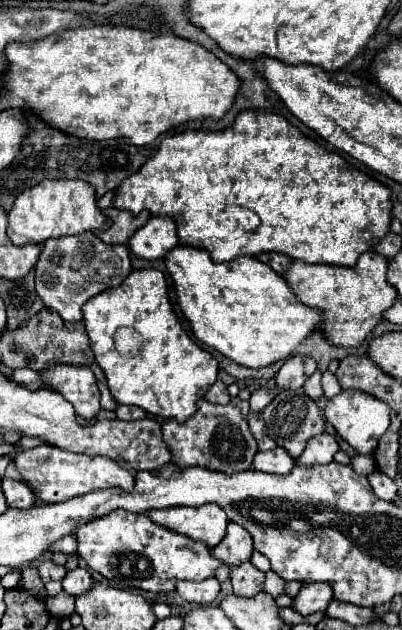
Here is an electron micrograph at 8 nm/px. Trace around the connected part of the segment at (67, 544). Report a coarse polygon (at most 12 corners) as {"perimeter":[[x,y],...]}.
{"perimeter":[[65,536],[51,552],[77,552],[77,538]]}

